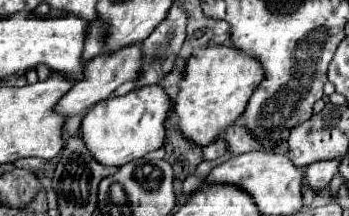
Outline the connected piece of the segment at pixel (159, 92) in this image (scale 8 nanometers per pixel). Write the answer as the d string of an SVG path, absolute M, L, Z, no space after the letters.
M159 85L139 87L123 97L109 97L95 103L87 111L81 121L81 139L85 141L89 153L93 155L93 159L97 159L97 163L121 167L163 147L169 107L169 95Z

